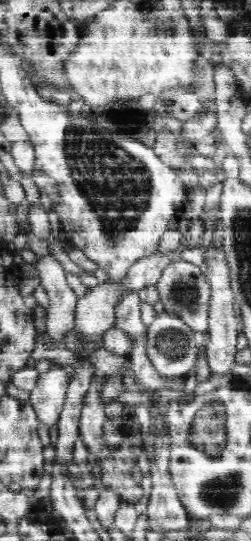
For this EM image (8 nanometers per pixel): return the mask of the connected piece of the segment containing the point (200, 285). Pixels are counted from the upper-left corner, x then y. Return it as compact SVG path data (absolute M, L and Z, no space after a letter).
M179 260L168 265L155 285L159 292L159 303L165 309L164 313L174 314L193 331L208 333L208 311L210 306L211 286L200 267L190 262Z

